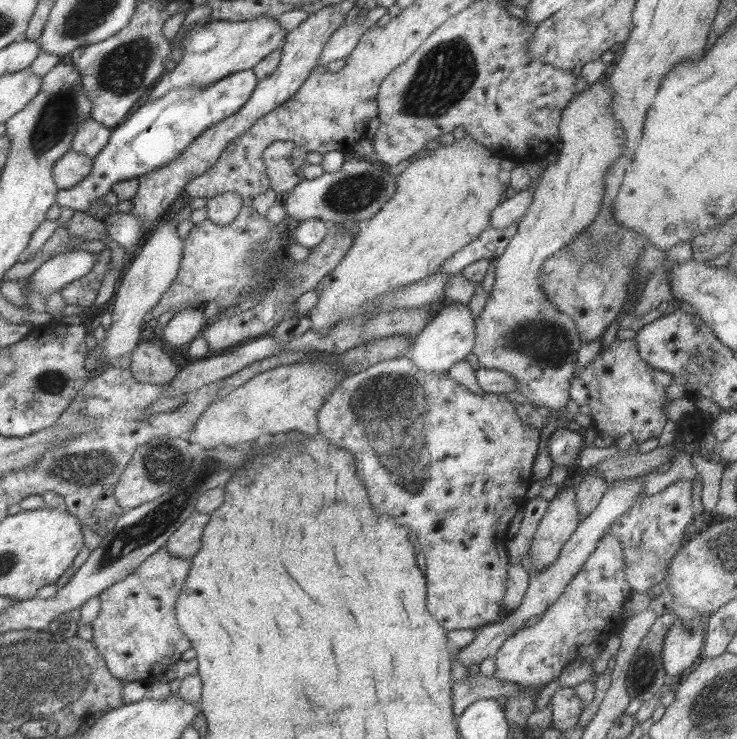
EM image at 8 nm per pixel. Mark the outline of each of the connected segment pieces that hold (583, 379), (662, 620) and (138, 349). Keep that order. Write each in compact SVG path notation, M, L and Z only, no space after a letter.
M615 339L585 369L576 366L568 393L579 407L588 406L597 433L606 434L613 440L629 433L635 442L643 442L658 438L668 419L662 406L668 401L666 388L671 379L671 374L661 372L639 358L634 339Z
M670 613L659 616L631 657L625 675L626 691L631 699L637 698L641 703L649 700L671 680L664 671L661 651L664 634L673 620L677 617Z
M144 338L130 352L131 376L143 384L166 385L179 370L167 352Z

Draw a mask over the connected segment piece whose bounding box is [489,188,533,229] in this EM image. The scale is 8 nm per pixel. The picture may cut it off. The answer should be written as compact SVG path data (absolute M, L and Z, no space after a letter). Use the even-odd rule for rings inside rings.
M526 188L520 190L515 195L499 203L494 209L491 209L489 227L501 229L516 224L526 213L532 199L532 192Z

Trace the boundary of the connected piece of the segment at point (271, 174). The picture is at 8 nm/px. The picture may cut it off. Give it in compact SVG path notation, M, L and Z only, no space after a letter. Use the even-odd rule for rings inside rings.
M271 142L263 149L260 158L266 168L269 187L281 196L287 194L302 178L293 170L289 155L294 148L293 142Z

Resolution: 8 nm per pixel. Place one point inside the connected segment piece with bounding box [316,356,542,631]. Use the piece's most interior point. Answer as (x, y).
(400, 423)

